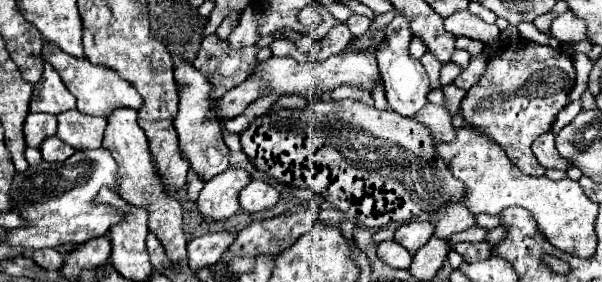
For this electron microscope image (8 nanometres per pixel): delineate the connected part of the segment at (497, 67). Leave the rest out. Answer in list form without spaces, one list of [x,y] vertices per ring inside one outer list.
[[[518,38],[492,54],[484,76],[466,92],[460,114],[468,124],[498,142],[524,174],[544,176],[546,168],[538,164],[530,146],[540,134],[550,130],[558,112],[568,104],[568,92],[574,86],[574,78],[576,74],[568,52],[536,44],[528,38]]]

